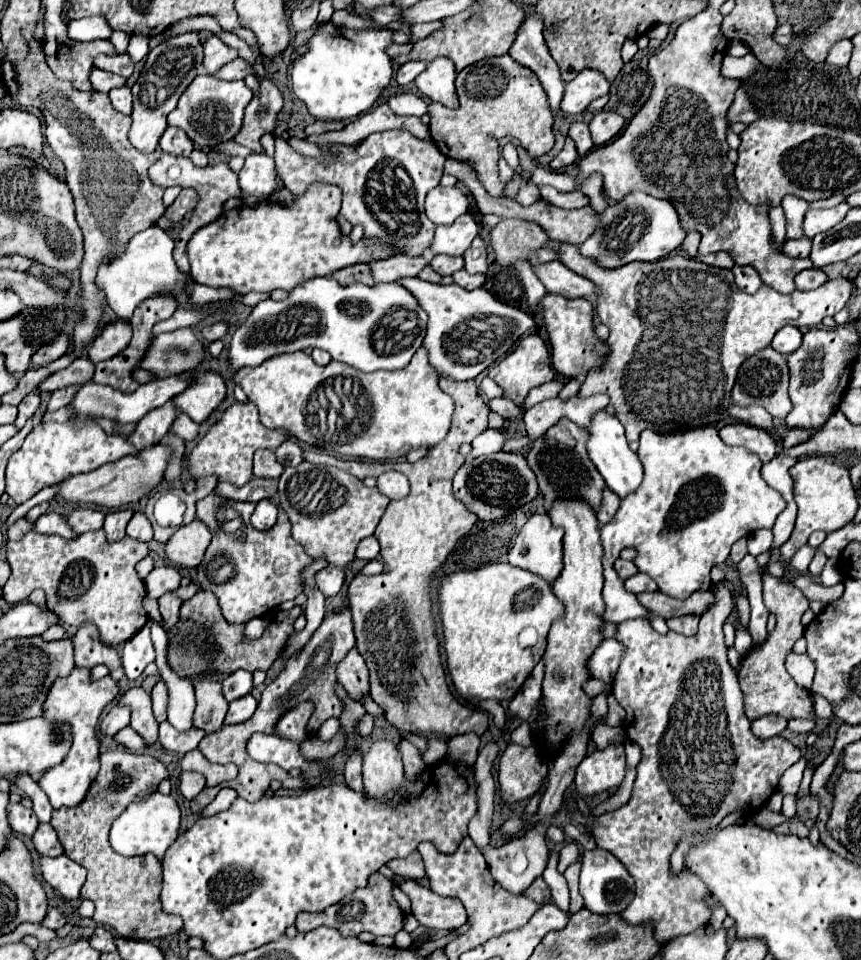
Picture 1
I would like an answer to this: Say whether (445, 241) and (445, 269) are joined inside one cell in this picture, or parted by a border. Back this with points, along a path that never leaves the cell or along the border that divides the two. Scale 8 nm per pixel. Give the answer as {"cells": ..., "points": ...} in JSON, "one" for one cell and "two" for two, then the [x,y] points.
{"cells":"two","points":[[432,255],[444,254],[447,256],[463,257]]}

